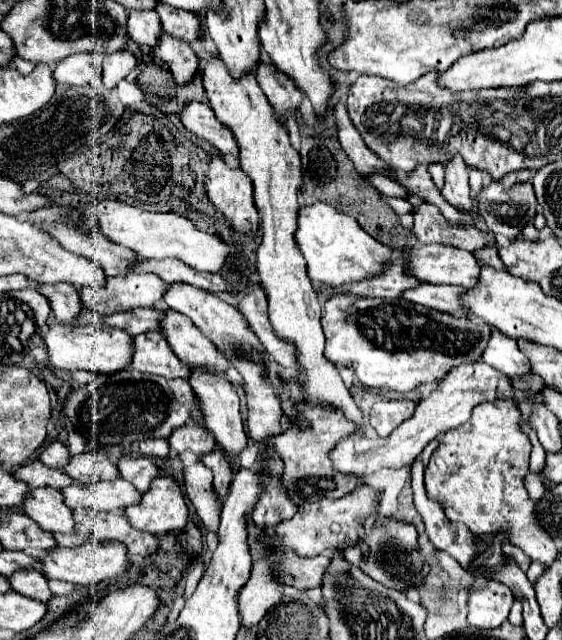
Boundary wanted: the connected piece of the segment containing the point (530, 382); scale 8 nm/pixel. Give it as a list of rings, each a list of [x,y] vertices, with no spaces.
[[[533,372],[522,378],[512,378],[512,383],[514,390],[534,390],[534,392],[539,392],[546,388],[542,378]]]

